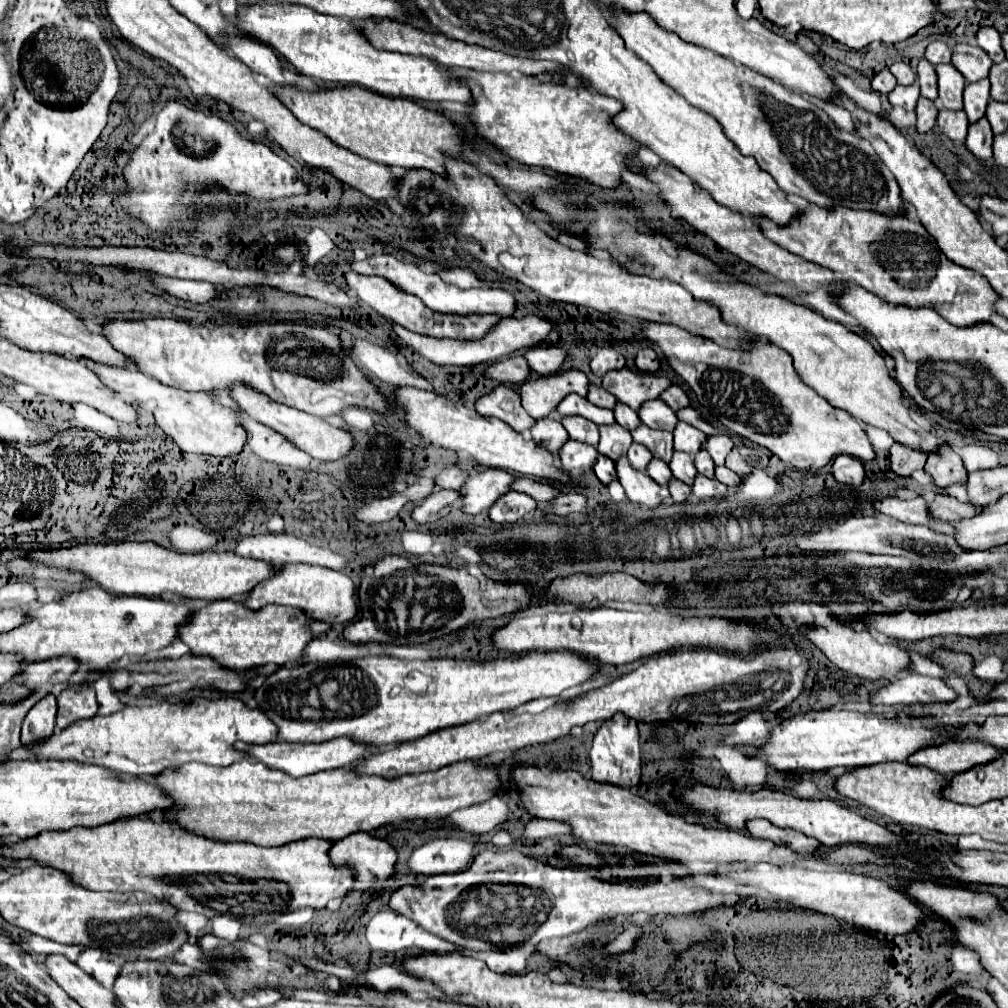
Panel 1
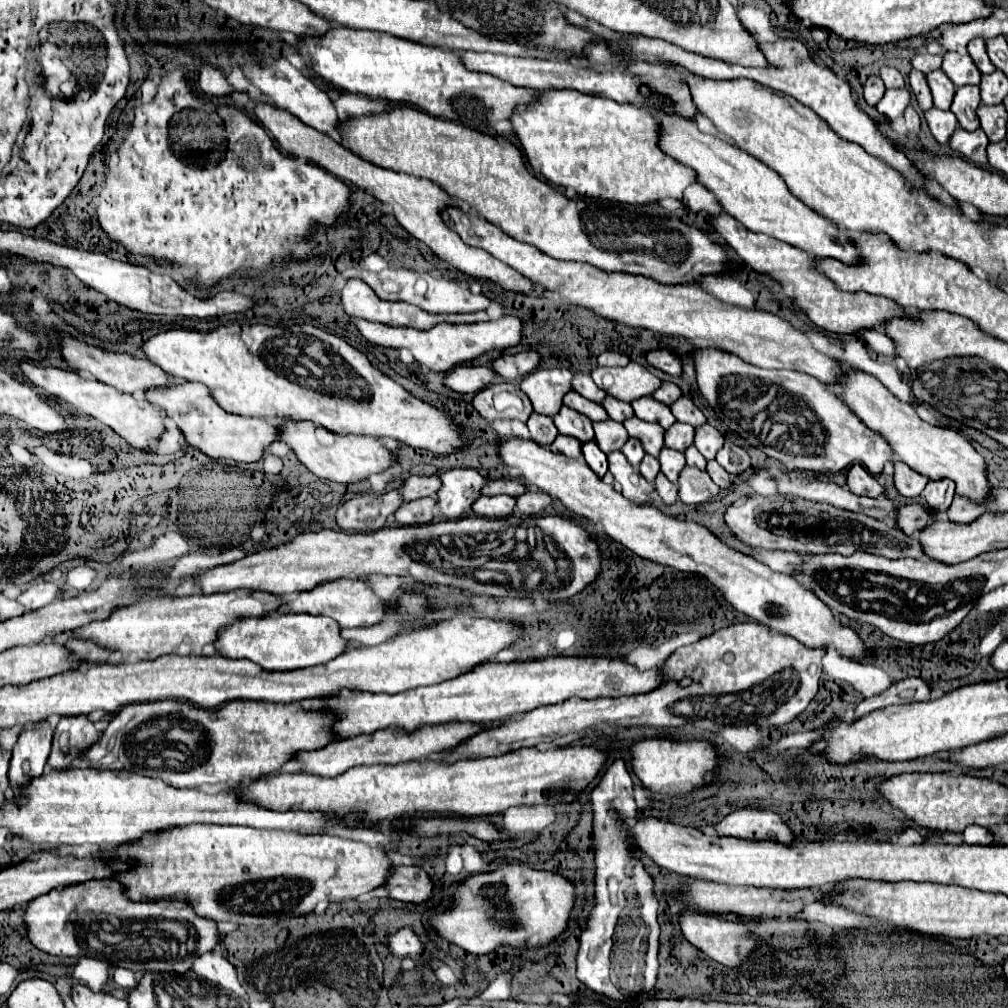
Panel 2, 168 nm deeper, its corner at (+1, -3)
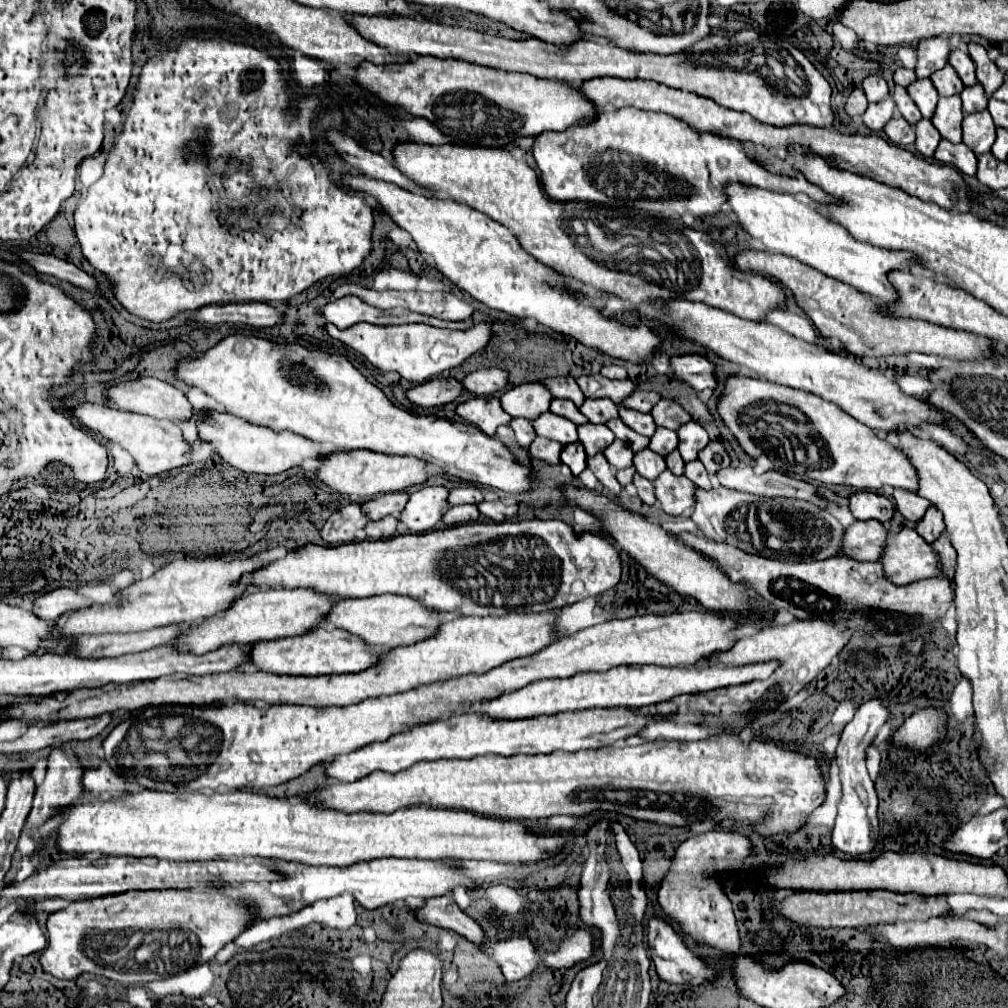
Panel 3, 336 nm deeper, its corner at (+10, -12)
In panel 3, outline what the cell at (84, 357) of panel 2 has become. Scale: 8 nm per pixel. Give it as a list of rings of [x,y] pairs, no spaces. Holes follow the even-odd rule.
[[[140,377],[136,381],[118,383],[118,385],[108,389],[108,397],[110,397],[112,405],[122,409],[122,411],[132,411],[132,413],[146,415],[147,417],[156,417],[152,419],[160,419],[160,421],[166,419],[166,421],[172,421],[176,425],[192,419],[192,415],[194,415],[194,407],[186,399],[186,395],[180,389],[160,381],[156,377]]]

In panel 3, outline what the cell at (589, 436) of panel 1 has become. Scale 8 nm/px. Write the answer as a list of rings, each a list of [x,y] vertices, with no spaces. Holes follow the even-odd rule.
[[[546,411],[538,419],[534,419],[534,431],[536,431],[536,435],[558,441],[562,445],[578,441],[576,425],[564,417],[550,413],[550,411]]]

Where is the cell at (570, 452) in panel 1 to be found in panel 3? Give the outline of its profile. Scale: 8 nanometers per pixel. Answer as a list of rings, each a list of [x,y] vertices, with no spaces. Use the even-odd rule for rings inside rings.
[[[536,437],[530,447],[528,447],[529,455],[532,459],[546,461],[550,465],[560,463],[560,451],[562,445],[558,445],[558,441],[550,441],[544,437]]]

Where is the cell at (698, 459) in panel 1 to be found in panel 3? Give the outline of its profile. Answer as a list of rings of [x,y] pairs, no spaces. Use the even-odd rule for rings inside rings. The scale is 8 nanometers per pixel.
[[[678,451],[668,453],[664,459],[666,459],[666,467],[668,467],[674,475],[682,475],[682,473],[684,473],[684,461],[682,461],[682,457],[680,457]]]

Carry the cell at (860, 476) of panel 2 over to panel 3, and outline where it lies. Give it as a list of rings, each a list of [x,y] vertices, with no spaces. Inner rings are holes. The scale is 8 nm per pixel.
[[[858,491],[850,495],[850,511],[856,519],[868,521],[876,519],[884,525],[888,525],[894,517],[894,505],[888,497],[878,495],[874,491]]]

